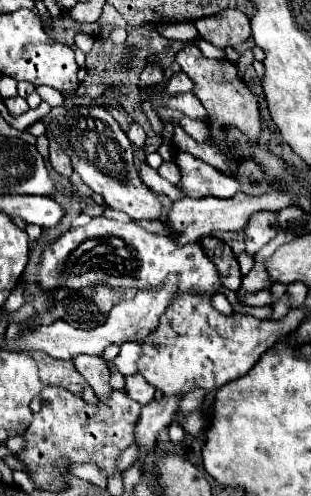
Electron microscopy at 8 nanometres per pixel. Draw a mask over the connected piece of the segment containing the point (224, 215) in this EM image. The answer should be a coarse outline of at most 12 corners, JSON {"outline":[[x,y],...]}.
{"outline":[[285,191],[173,201],[175,243],[239,231],[257,211],[281,211]]}

